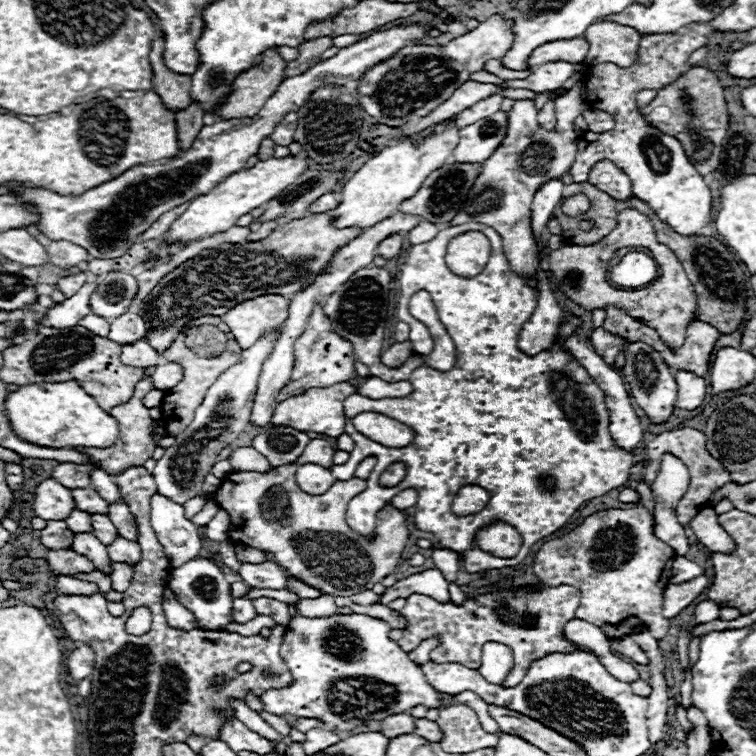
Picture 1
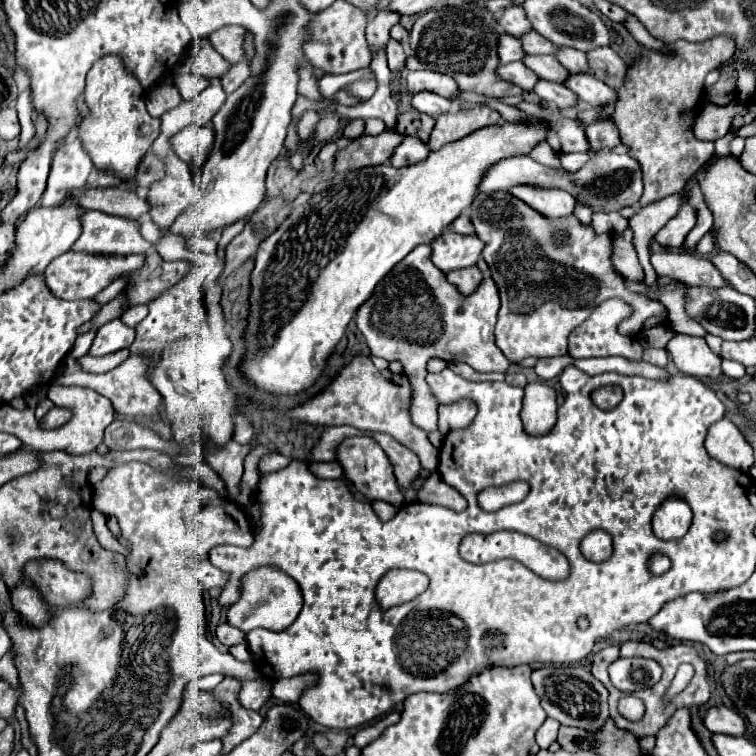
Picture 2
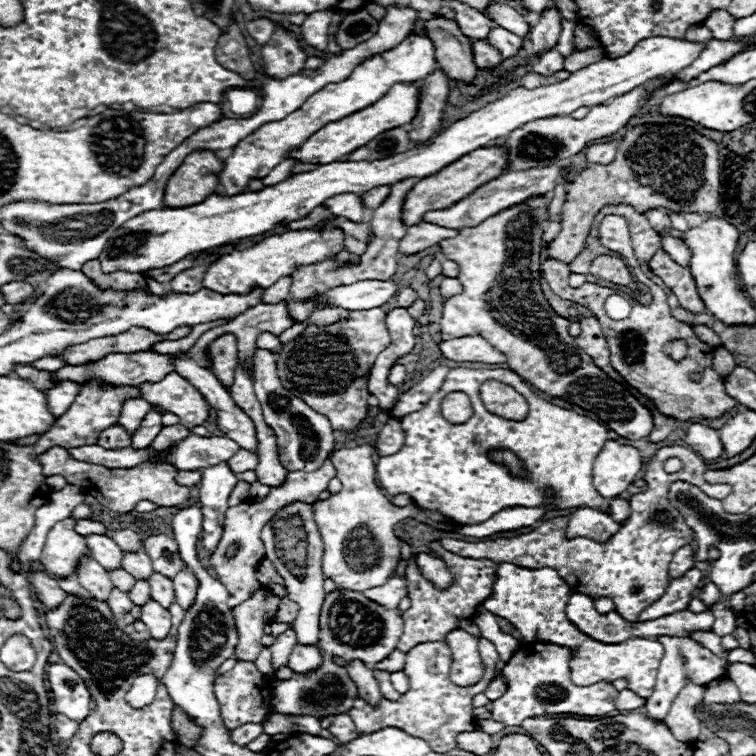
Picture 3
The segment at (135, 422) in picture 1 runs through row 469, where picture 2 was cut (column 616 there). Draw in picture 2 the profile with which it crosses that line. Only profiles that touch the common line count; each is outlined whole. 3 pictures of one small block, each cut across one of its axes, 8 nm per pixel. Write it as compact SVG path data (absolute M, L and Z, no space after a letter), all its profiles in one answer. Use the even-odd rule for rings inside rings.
M716 36L712 40L706 40L704 44L690 44L686 40L676 40L672 44L664 44L668 54L660 50L640 48L640 58L632 62L632 66L626 72L624 84L618 90L618 102L610 114L610 120L616 124L620 132L620 140L624 146L628 146L628 154L638 160L642 168L642 180L644 180L644 194L640 198L642 206L662 200L664 196L676 194L682 190L684 182L712 156L714 144L712 142L700 142L694 138L692 130L688 130L688 120L682 116L682 106L696 106L696 102L702 96L704 78L708 72L712 72L716 66L724 64L734 54L734 40L730 36Z

